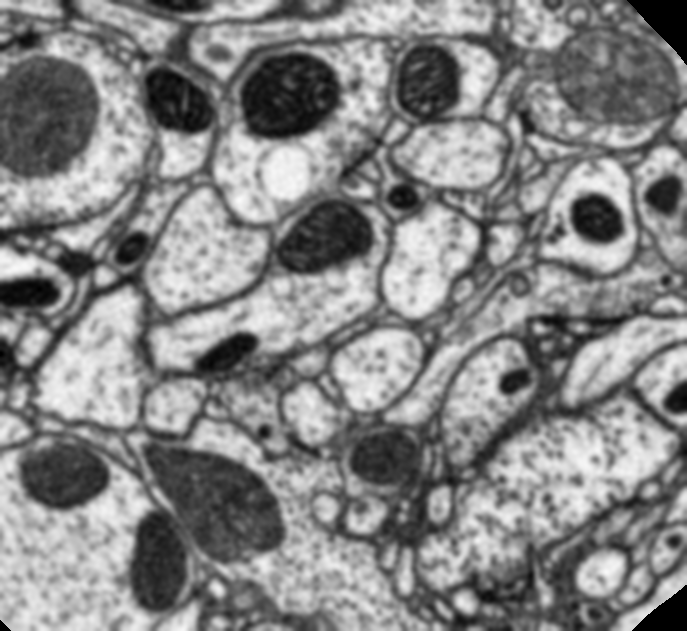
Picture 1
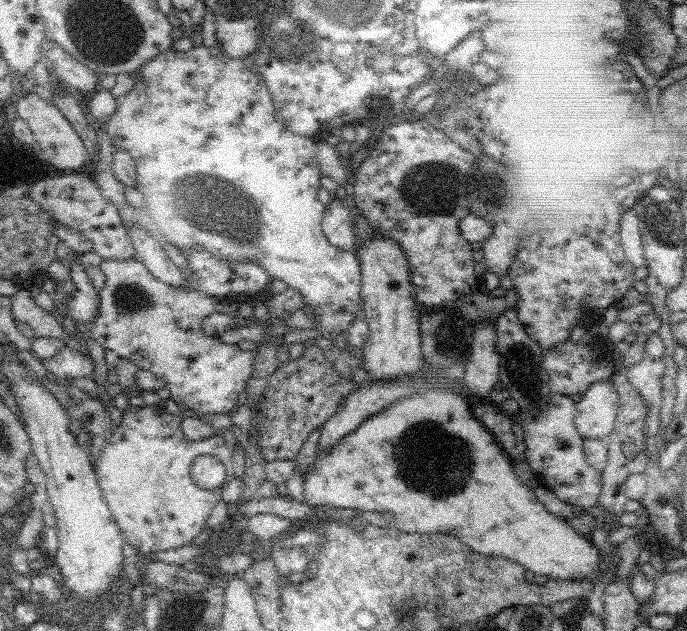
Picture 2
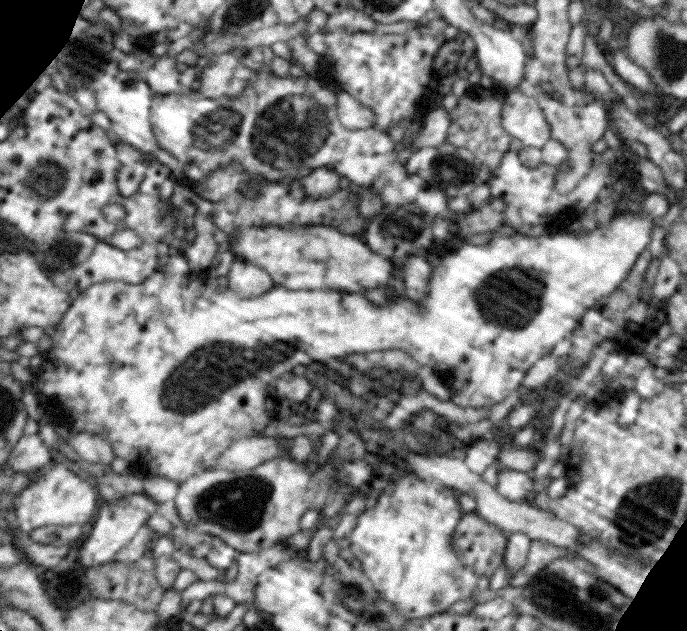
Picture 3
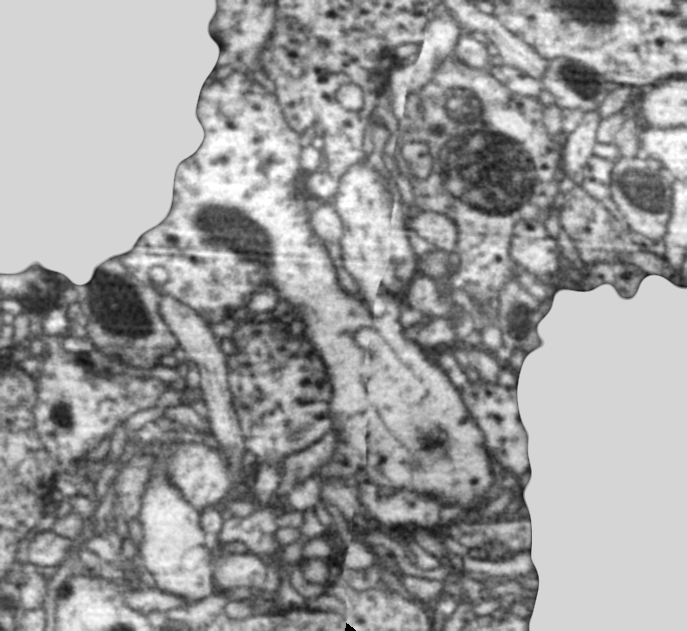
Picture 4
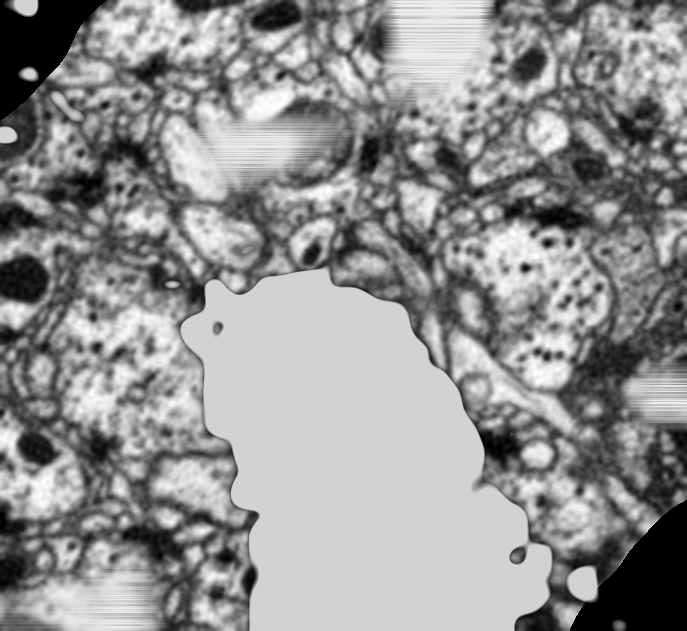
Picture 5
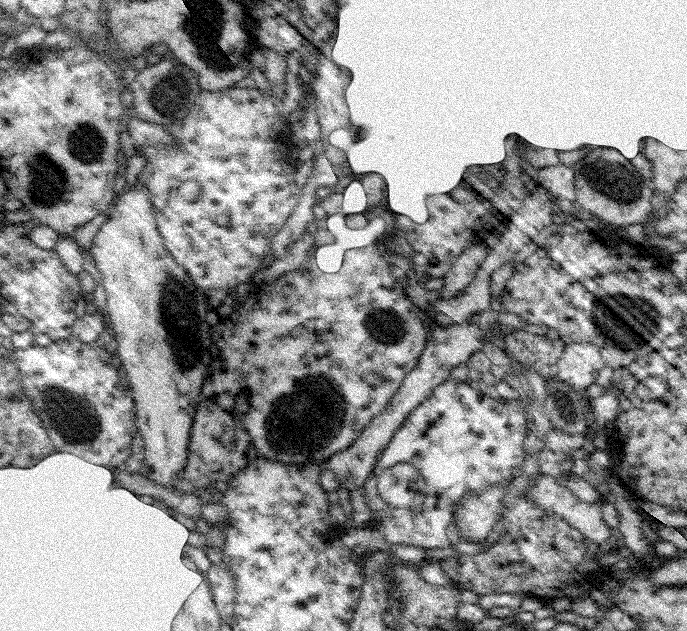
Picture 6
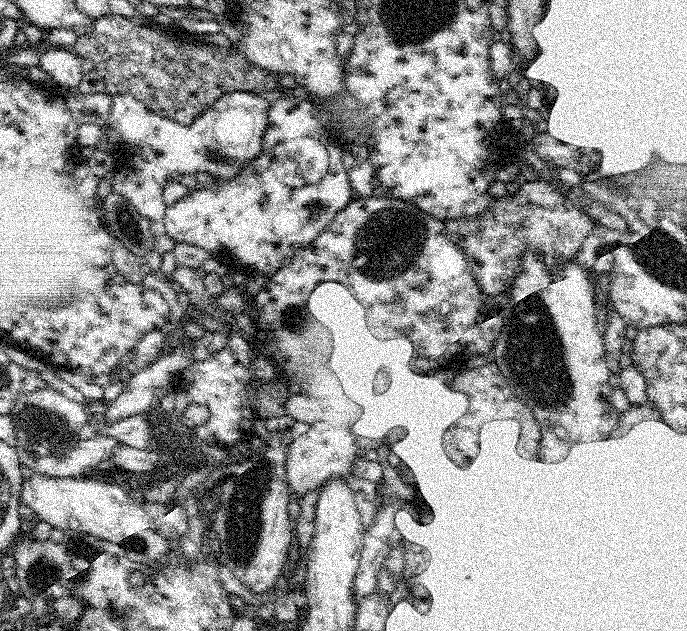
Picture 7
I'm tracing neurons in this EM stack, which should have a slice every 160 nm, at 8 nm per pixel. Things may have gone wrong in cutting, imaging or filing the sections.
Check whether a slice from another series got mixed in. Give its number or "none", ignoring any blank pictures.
1

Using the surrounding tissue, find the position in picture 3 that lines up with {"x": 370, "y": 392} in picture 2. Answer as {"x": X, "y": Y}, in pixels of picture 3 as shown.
{"x": 424, "y": 323}

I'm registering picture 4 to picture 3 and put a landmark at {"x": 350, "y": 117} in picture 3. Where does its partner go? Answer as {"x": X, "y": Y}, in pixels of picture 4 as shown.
{"x": 529, "y": 222}

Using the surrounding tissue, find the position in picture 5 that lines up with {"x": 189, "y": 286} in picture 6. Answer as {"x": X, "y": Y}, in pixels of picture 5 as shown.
{"x": 213, "y": 447}

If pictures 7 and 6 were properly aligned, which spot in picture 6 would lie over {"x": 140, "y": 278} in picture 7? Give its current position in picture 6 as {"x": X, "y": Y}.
{"x": 525, "y": 330}

